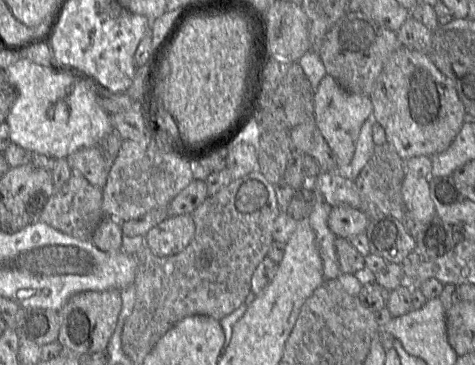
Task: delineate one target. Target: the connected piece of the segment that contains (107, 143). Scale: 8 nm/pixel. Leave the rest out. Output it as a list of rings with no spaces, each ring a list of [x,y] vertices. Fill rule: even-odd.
[[[112,131],[96,144],[81,148],[66,157],[73,173],[79,173],[92,185],[103,188],[119,152],[122,139]]]

